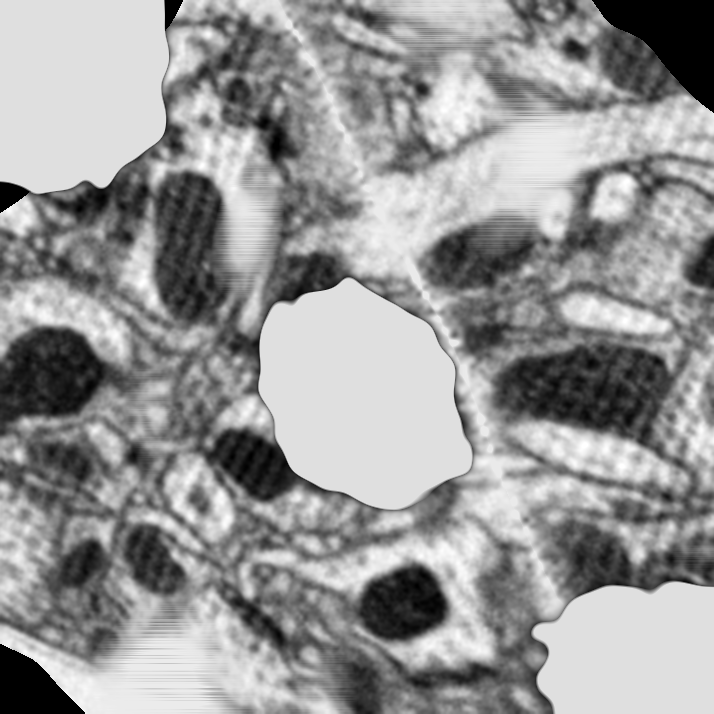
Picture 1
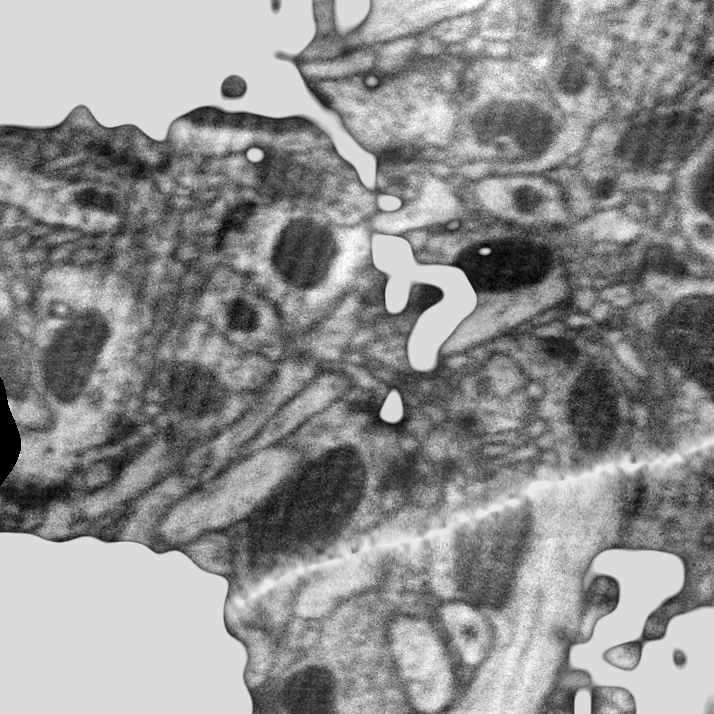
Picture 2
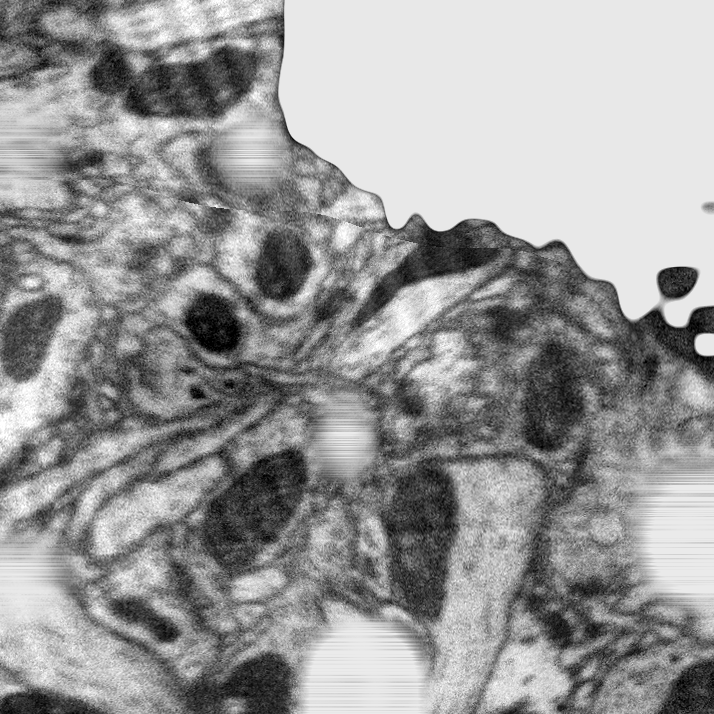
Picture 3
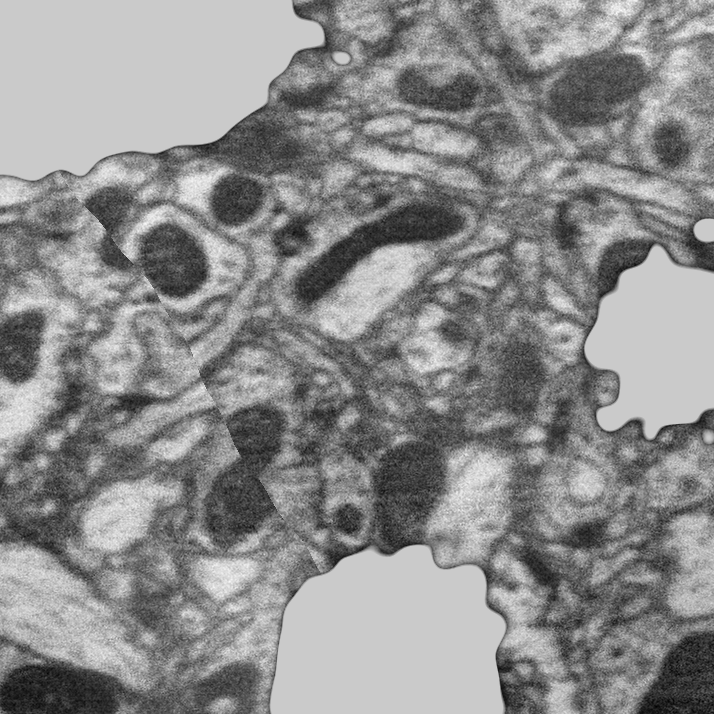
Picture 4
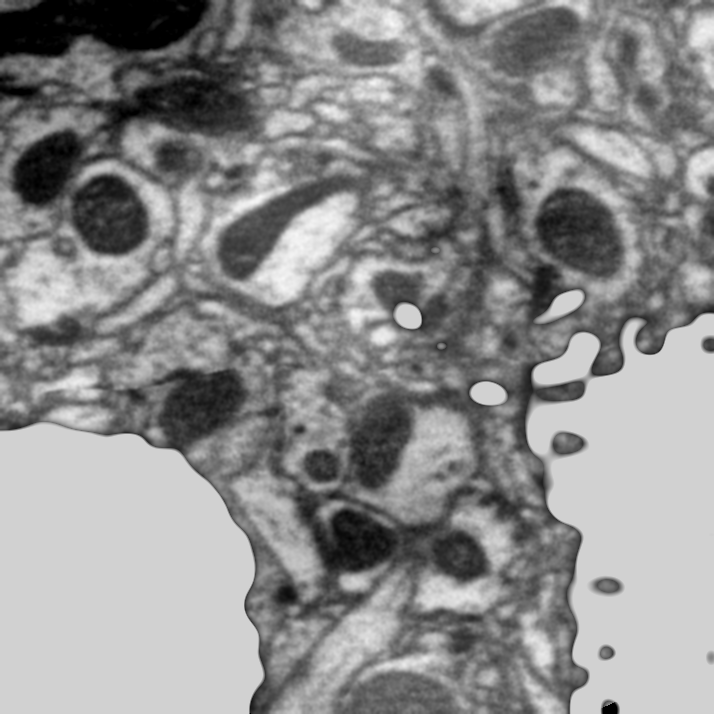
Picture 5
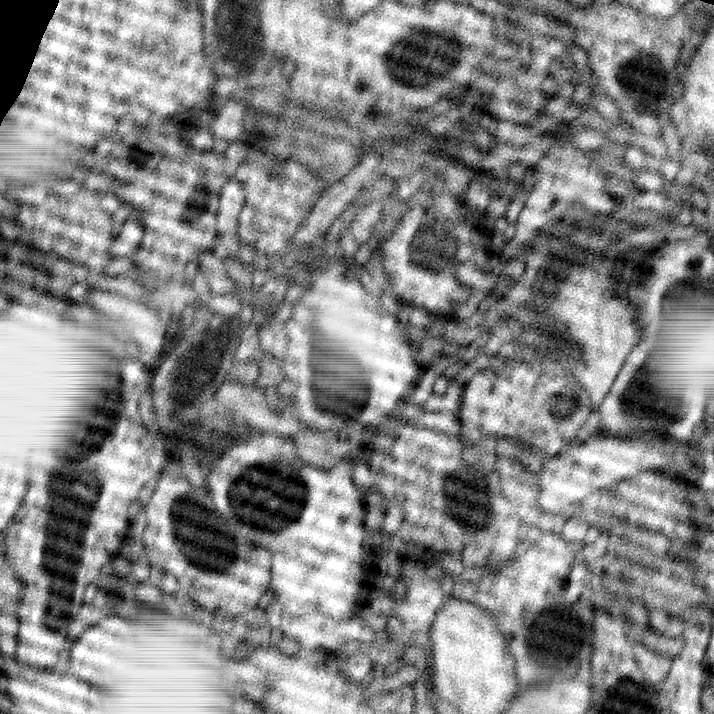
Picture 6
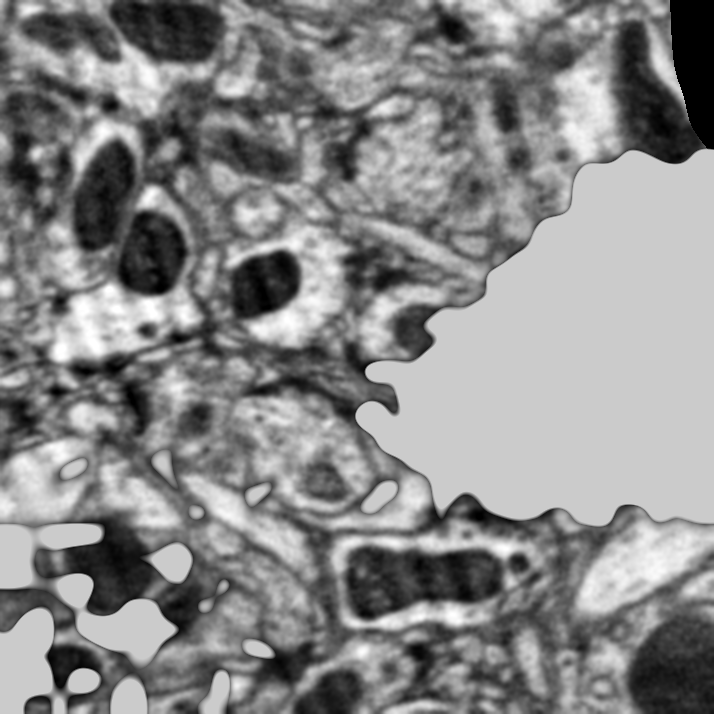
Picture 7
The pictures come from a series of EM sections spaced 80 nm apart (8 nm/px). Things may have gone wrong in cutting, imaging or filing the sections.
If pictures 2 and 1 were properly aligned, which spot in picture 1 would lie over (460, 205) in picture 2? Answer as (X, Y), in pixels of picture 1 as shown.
(246, 537)

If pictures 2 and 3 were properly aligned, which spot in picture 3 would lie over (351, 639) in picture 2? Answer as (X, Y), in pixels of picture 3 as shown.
(305, 628)

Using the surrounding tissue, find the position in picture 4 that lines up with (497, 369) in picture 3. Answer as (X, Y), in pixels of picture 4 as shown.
(480, 350)

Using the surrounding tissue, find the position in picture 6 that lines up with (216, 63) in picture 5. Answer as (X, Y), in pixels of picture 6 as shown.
(156, 346)

